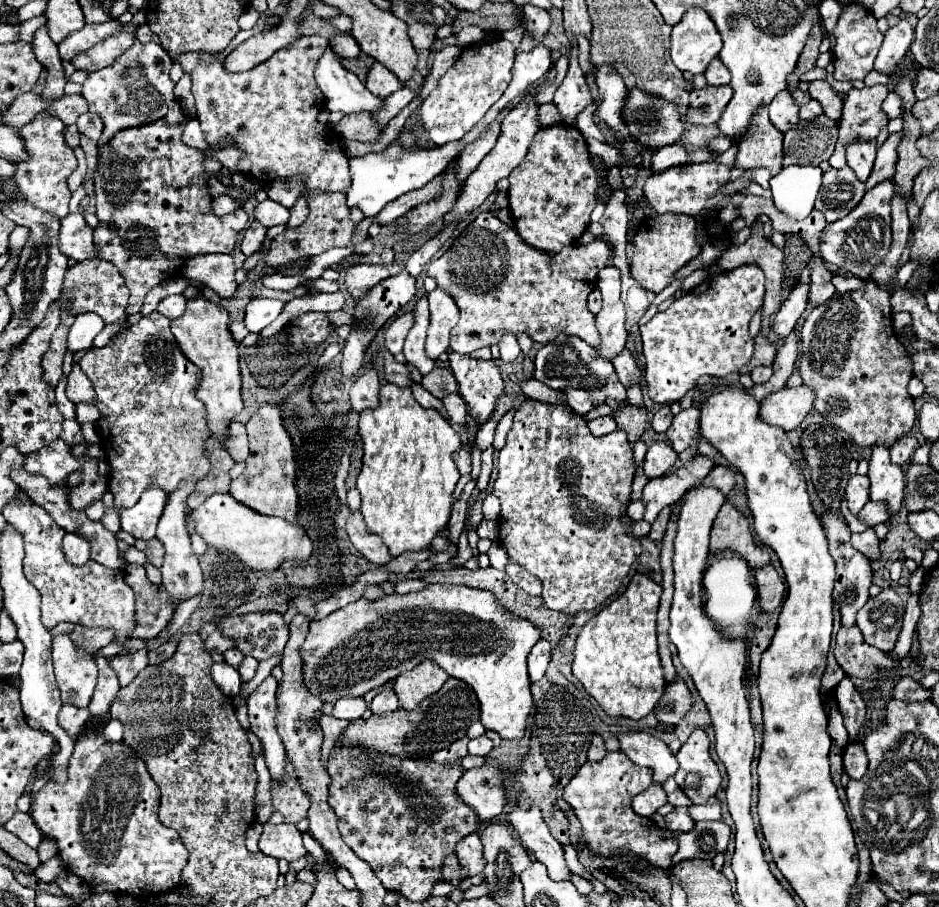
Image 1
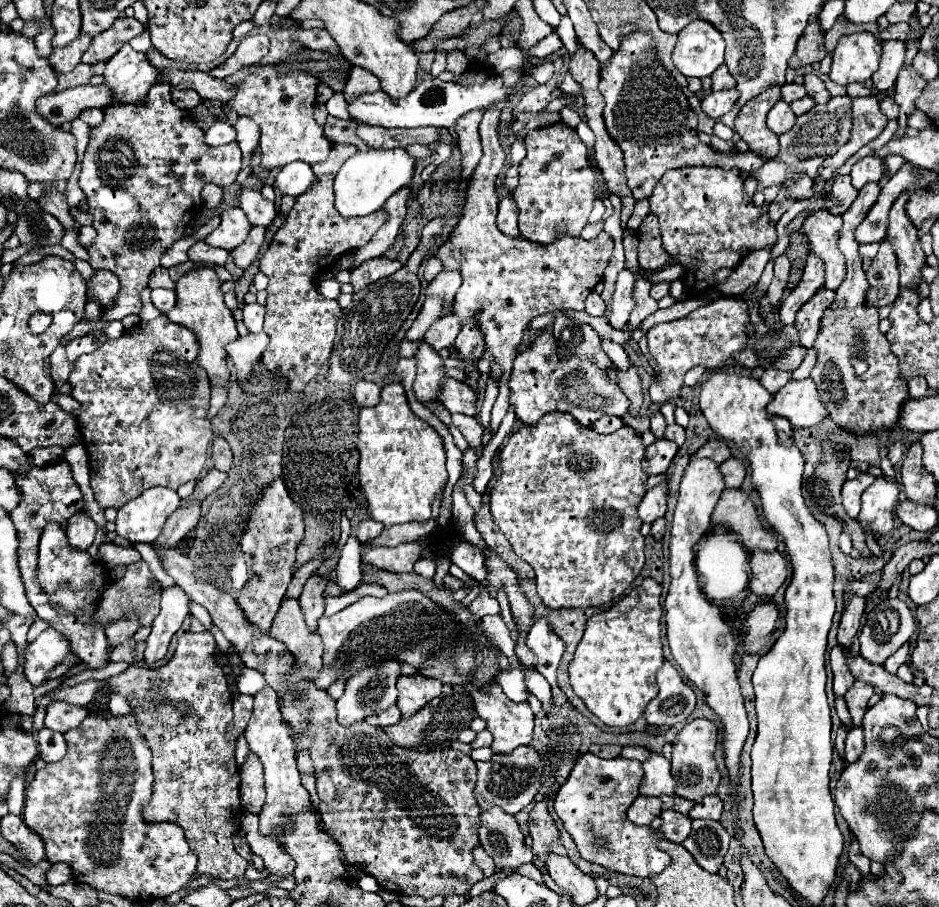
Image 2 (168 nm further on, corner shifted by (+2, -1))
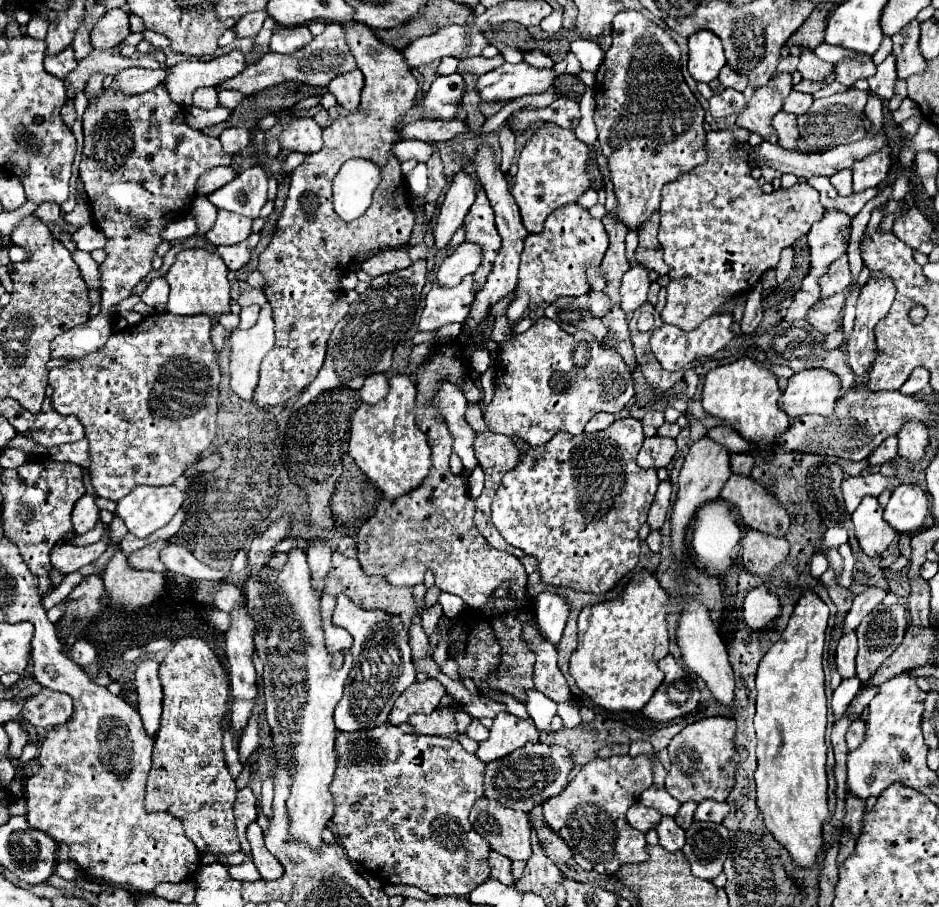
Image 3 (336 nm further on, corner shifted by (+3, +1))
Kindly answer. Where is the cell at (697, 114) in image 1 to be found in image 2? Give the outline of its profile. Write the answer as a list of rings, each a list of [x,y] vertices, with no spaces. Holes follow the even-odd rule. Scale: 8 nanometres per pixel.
[[[720,90],[710,92],[702,98],[702,112],[714,120],[724,116],[736,102],[736,90]]]

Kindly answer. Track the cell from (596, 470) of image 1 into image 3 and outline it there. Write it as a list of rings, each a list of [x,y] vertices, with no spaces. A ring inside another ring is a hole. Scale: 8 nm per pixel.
[[[619,418],[613,426],[597,434],[571,436],[567,432],[557,432],[545,446],[523,454],[519,466],[503,476],[493,498],[493,524],[511,546],[539,560],[543,582],[605,594],[637,566],[641,544],[637,532],[647,520],[649,506],[659,486],[657,470],[639,468],[635,462],[643,438],[641,422],[635,418]]]

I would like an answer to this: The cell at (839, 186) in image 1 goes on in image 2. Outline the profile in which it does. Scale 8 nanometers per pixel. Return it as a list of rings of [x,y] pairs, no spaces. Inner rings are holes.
[[[838,176],[832,184],[830,196],[826,198],[826,210],[836,216],[844,214],[850,208],[850,204],[856,200],[856,194],[858,190],[852,186],[850,176]]]

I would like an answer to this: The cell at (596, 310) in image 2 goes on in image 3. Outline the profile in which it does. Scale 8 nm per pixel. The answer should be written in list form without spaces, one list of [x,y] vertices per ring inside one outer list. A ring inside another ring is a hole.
[[[589,292],[589,312],[591,316],[597,316],[597,318],[603,318],[611,308],[611,298],[607,298],[603,292]]]

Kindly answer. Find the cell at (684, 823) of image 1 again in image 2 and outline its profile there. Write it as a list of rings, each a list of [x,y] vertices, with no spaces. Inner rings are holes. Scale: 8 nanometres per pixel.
[[[666,810],[660,816],[662,816],[660,830],[664,832],[666,840],[680,844],[690,834],[690,818],[688,816],[684,816],[676,810]]]

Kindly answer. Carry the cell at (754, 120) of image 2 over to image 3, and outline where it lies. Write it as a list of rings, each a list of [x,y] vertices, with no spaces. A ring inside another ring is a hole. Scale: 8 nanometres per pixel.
[[[789,72],[773,76],[765,86],[759,86],[755,90],[749,104],[737,116],[737,126],[747,128],[749,132],[757,132],[767,142],[777,144],[777,132],[773,130],[771,120],[781,110],[783,100],[791,92],[791,88],[793,84]]]

